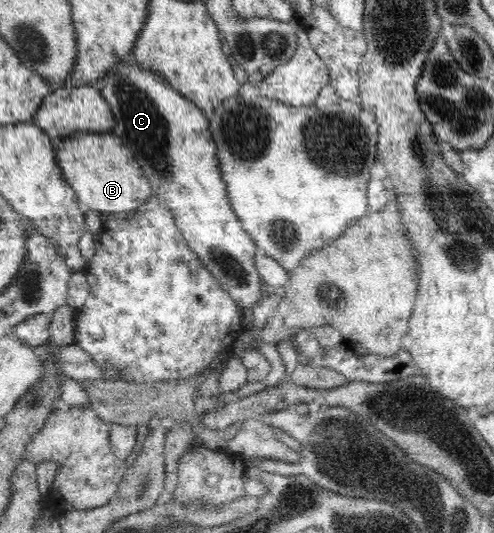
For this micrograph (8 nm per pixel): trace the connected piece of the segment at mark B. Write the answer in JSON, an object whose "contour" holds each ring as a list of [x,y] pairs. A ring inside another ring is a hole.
{"contour":[[[78,131],[70,137],[64,137],[62,141],[56,141],[55,156],[57,164],[62,170],[63,178],[71,185],[79,201],[79,208],[86,212],[89,209],[98,211],[101,215],[107,214],[115,219],[125,219],[134,215],[138,206],[144,205],[153,194],[151,183],[144,175],[142,168],[134,159],[134,154],[122,140],[113,133],[84,133]]]}

